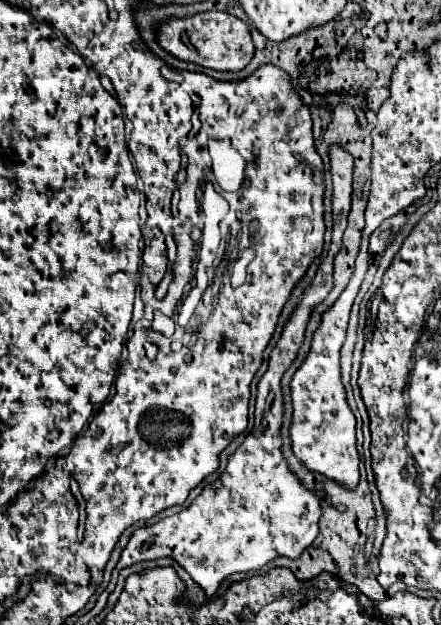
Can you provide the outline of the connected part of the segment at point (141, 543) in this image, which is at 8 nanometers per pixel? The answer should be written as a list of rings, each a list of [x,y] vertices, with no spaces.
[[[337,145],[331,147],[329,157],[333,177],[333,241],[327,257],[319,265],[311,285],[303,291],[301,303],[293,309],[275,349],[271,351],[267,373],[257,385],[255,425],[251,433],[229,457],[227,471],[223,471],[215,483],[209,483],[187,509],[165,517],[155,525],[137,529],[123,549],[119,565],[125,565],[123,561],[129,561],[127,565],[131,565],[137,561],[173,557],[195,579],[195,583],[205,589],[207,595],[213,595],[227,575],[261,569],[271,559],[279,556],[298,558],[316,539],[321,517],[319,499],[315,493],[305,489],[303,483],[289,471],[281,455],[279,429],[283,415],[283,393],[279,381],[301,347],[311,309],[321,303],[333,287],[333,257],[341,249],[341,235],[347,227],[347,215],[351,207],[353,157]]]

